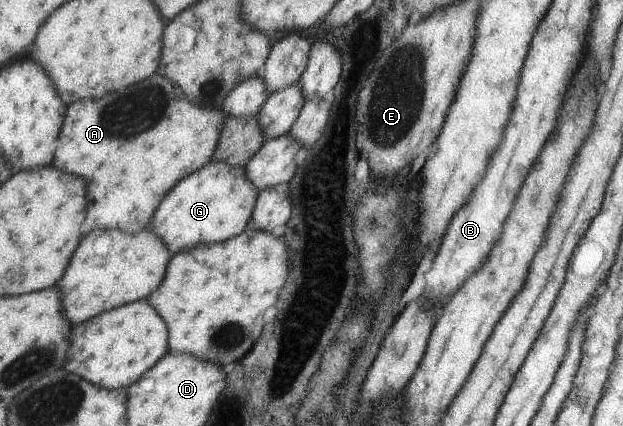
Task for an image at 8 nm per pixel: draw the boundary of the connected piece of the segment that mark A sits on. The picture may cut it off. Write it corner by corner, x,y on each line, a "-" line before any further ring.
160,73
120,91
106,93
100,99
78,99
72,105
68,104
50,166
86,181
88,211
80,225
80,236
92,229
117,229
131,234
148,227
156,206
170,188
210,161
223,117
220,108
194,105
182,95
182,91
178,91
178,87
172,87
168,79
162,79

